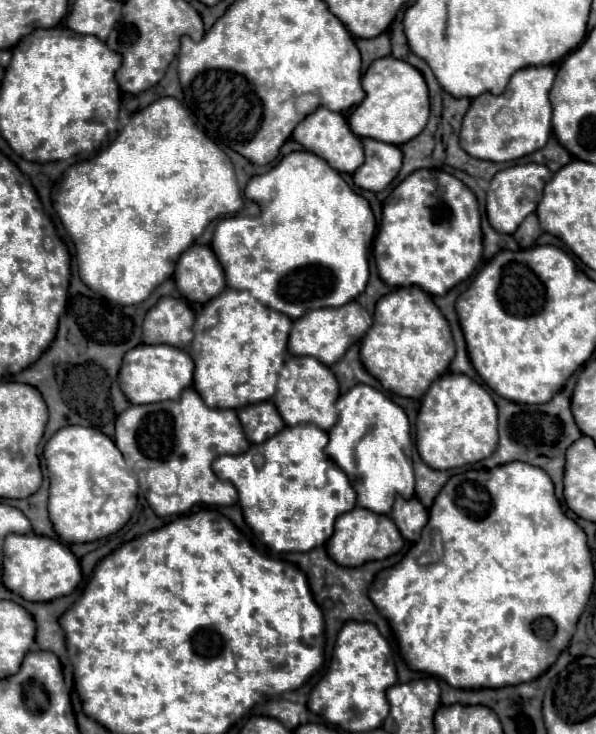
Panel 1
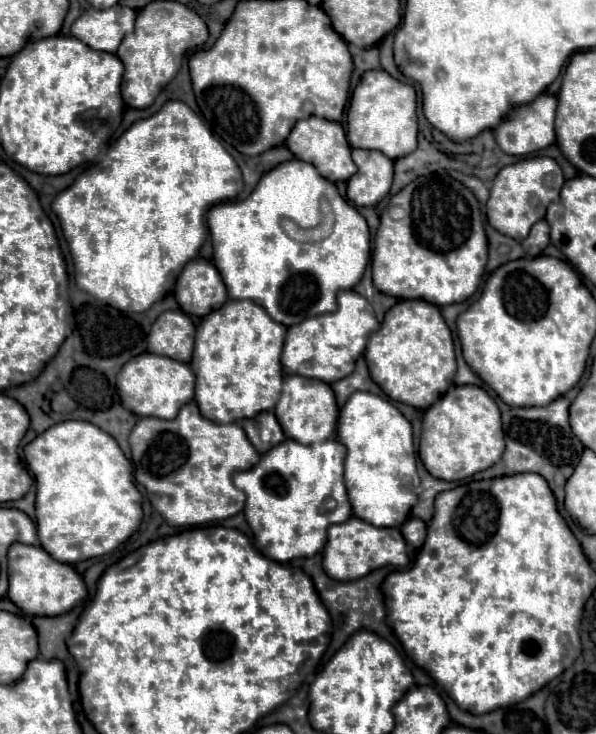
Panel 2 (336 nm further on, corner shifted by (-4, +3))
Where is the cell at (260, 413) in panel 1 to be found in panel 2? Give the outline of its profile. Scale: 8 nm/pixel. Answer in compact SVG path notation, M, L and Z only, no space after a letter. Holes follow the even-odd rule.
M264 411L254 419L244 419L240 425L260 455L270 451L270 447L276 447L278 443L282 443L282 439L286 439L272 411Z

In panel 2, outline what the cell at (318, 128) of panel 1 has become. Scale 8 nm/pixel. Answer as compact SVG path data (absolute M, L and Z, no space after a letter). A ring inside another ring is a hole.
M320 117L302 119L290 131L290 135L286 139L286 147L294 153L296 159L302 159L302 161L314 165L318 169L318 173L324 179L330 179L332 183L348 181L350 175L354 175L354 171L356 171L354 161L350 157L350 145L346 141L346 133L344 133L340 123L326 121L326 119L320 119Z

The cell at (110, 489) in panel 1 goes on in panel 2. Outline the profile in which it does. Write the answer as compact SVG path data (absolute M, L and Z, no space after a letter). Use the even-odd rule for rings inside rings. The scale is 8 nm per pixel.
M84 420L52 425L24 447L24 460L36 483L36 525L44 551L60 563L78 563L106 555L138 531L142 521L142 495L134 483L134 469L118 443L100 427Z

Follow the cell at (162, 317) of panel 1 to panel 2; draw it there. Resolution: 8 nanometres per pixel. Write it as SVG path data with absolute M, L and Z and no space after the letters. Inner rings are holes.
M182 311L162 313L148 335L148 353L166 355L180 363L190 363L194 349L194 323Z

